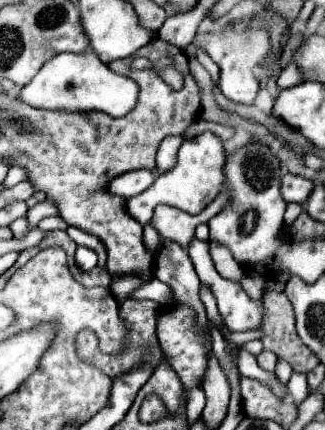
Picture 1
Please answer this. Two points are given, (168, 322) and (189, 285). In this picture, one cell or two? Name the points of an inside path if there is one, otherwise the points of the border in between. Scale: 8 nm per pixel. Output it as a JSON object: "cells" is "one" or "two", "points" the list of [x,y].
{"cells":"two","points":[[173,306],[188,308],[189,311],[193,312],[193,323],[196,325],[197,331],[200,332],[202,336]]}

